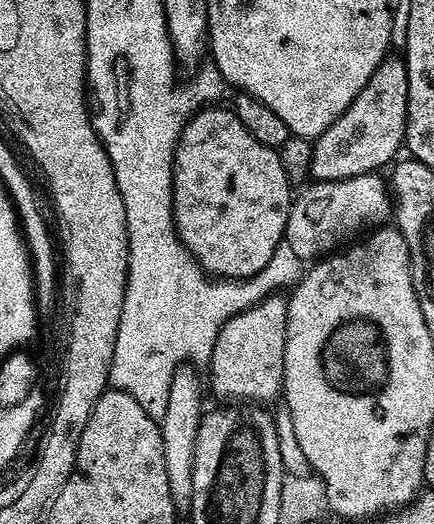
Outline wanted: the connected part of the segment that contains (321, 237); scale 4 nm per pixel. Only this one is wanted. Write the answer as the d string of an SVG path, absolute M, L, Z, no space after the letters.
M374 172L338 182L314 181L310 190L302 189L302 194L298 198L296 195L290 205L285 225L284 241L291 244L295 256L303 260L320 260L356 239L366 229L365 225L377 228L388 223L385 221L391 218L391 190L381 176Z

